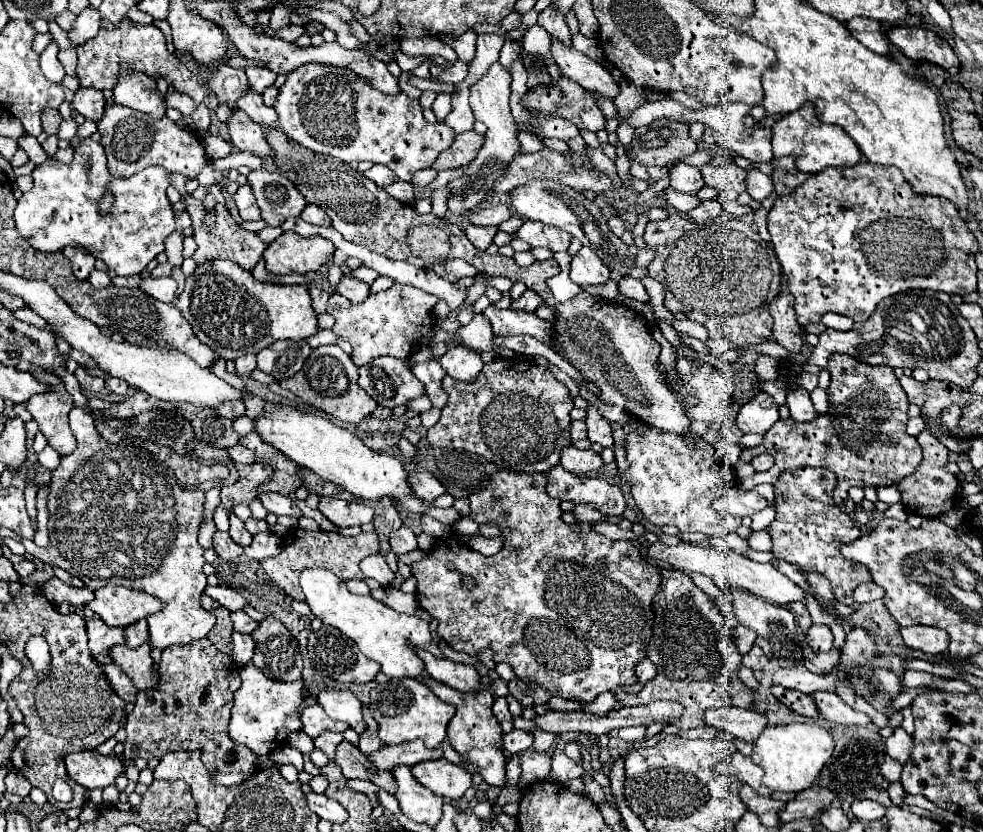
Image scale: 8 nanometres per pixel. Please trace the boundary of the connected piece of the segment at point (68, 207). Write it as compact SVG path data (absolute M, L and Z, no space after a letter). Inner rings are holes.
M90 138L80 140L70 164L50 158L34 168L32 178L34 188L18 200L14 222L18 234L34 250L60 252L64 246L80 246L94 258L104 260L118 276L132 276L164 252L164 240L176 230L172 204L166 198L166 170L154 168L154 196L142 196L144 184L138 186L136 176L126 178L126 184L112 184L114 178L108 172L104 148ZM108 190L114 194L114 204L110 214L102 214L98 204Z

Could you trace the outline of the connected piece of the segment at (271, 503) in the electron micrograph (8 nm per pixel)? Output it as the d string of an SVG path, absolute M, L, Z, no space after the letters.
M260 494L258 498L264 504L264 508L268 512L274 512L276 516L294 516L294 518L300 518L302 516L300 508L294 508L294 502L288 496L280 496L280 494Z

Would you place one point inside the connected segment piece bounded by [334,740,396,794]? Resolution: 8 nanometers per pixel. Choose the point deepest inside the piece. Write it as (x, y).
(354, 764)

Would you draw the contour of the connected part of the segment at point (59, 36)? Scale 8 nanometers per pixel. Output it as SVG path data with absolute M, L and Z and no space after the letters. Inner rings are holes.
M52 20L52 22L48 22L50 24L50 34L52 34L52 38L60 44L60 48L72 48L72 44L70 44L70 40L68 40L68 34Z

